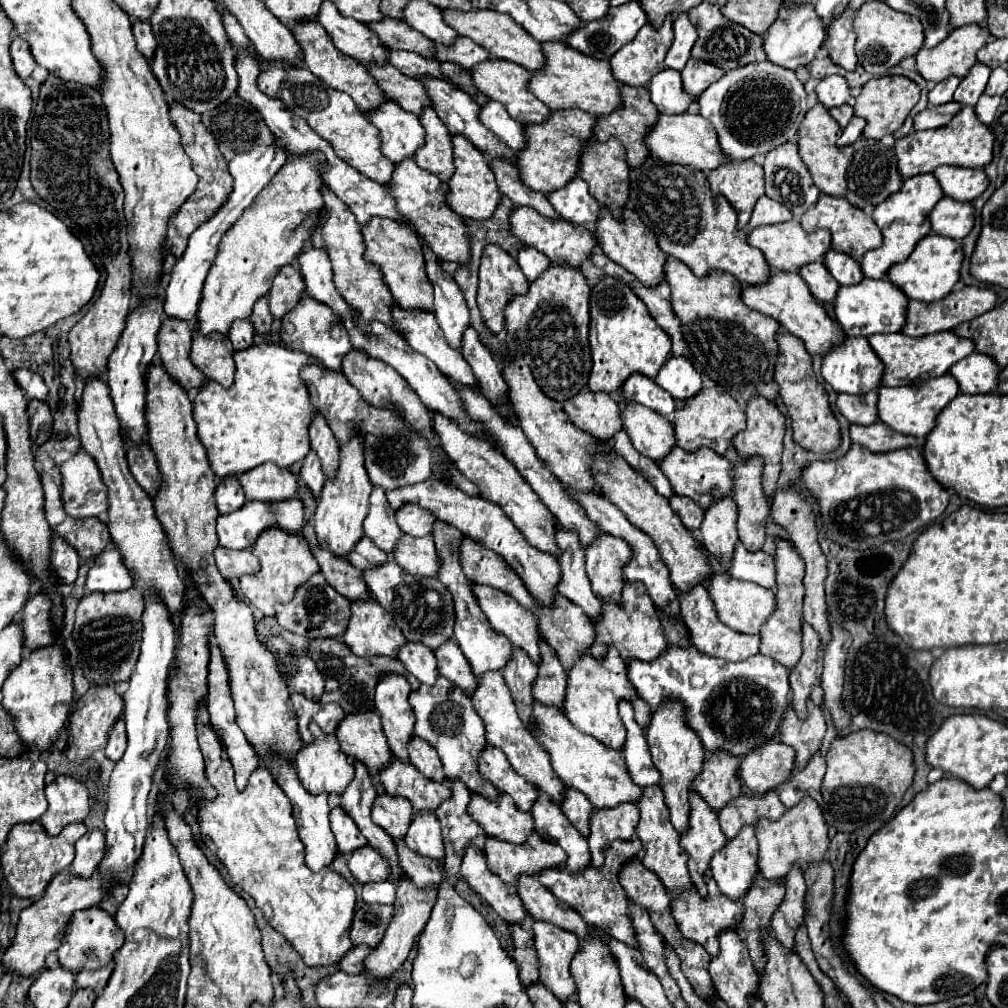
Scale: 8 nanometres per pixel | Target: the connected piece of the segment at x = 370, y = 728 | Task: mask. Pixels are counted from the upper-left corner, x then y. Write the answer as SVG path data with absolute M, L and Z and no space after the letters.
M347 713L339 721L335 735L341 751L365 763L373 777L385 769L393 757L377 713Z

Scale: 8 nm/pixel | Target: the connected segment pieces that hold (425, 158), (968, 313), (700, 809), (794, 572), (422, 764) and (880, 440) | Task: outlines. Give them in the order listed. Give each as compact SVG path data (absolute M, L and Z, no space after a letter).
M423 107L419 121L425 129L425 143L419 147L413 155L413 161L421 169L427 169L441 177L443 181L449 181L453 175L453 145L451 145L451 135L437 117L433 107Z
M963 287L959 291L951 291L947 297L933 301L933 303L921 303L921 301L909 301L907 313L905 313L905 329L901 333L919 337L919 335L929 335L937 331L949 331L957 327L963 321L971 321L977 315L993 309L997 303L997 295L991 289L981 289L981 287Z
M693 789L689 793L689 803L691 803L689 827L685 833L681 833L681 847L689 853L687 867L693 885L701 895L707 897L707 885L703 877L707 875L713 853L727 843L727 837L719 827L717 811L705 805L705 799L699 797L697 791Z
M775 539L775 573L777 583L773 587L777 607L761 627L761 653L779 661L787 669L793 669L801 657L801 609L803 609L803 561L787 539Z
M413 735L407 743L409 749L409 761L429 779L433 781L443 781L443 769L441 769L441 761L437 757L437 751L427 743L421 741L421 737Z
M881 421L873 425L851 425L849 427L849 437L851 443L859 443L871 451L893 451L901 447L911 447L911 445L923 445L923 439L915 437L897 437L897 433L889 433Z

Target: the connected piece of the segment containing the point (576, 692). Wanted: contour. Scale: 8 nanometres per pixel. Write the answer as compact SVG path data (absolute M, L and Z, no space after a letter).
M609 647L603 659L595 659L589 653L581 653L577 663L567 671L567 689L563 701L565 717L579 731L595 737L603 745L611 749L621 749L621 745L625 743L625 727L617 715L619 699L629 699L635 705L637 723L641 723L643 727L649 725L651 709L643 701L637 701L637 695L633 693L633 689L629 689L629 683L625 681L625 661L617 653L617 649Z

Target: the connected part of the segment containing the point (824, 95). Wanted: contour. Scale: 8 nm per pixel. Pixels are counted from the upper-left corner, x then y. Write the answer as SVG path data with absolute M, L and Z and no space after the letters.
M831 75L831 77L825 77L817 89L815 89L817 97L821 103L825 103L827 109L831 107L837 107L837 105L843 105L851 99L851 93L849 93L849 85L845 81L845 77L841 75Z

